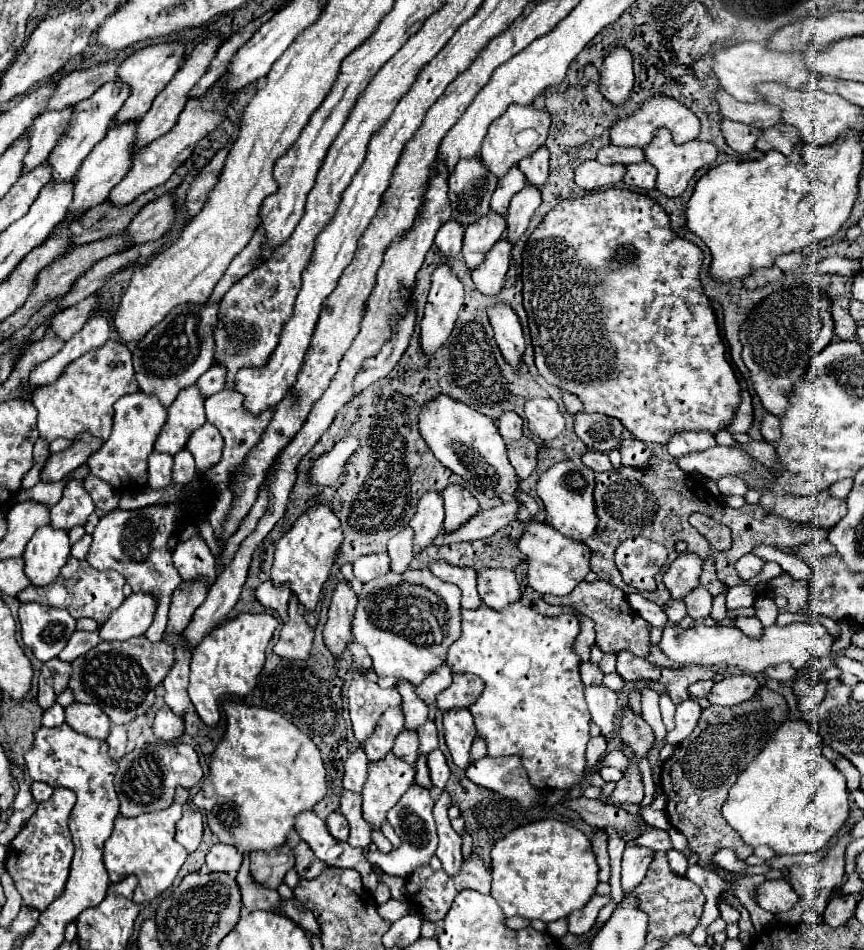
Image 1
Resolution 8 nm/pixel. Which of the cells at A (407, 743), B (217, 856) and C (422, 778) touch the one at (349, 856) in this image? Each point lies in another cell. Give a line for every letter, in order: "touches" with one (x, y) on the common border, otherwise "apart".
A: apart
B: apart
C: apart

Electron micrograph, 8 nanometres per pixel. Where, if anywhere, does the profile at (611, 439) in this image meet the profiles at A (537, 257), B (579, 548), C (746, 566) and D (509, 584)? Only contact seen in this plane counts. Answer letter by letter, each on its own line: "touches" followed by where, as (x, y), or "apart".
A: touches (605, 415)
B: apart
C: apart
D: apart

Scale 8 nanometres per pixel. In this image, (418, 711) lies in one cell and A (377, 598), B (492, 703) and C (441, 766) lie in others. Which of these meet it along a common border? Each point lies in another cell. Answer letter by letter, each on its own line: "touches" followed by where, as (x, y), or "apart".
A: touches (407, 680)
B: apart
C: apart

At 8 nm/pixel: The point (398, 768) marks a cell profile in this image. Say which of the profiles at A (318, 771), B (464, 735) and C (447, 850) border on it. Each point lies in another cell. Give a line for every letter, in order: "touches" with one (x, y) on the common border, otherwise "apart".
A: apart
B: apart
C: apart

